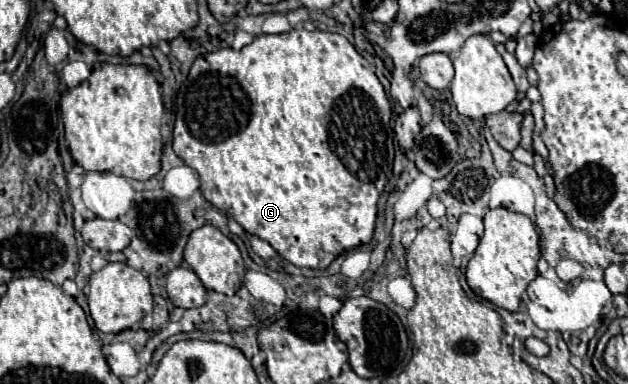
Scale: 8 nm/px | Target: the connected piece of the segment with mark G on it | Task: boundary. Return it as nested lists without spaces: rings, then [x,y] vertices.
[[[292,29],[280,35],[258,35],[250,45],[236,51],[232,47],[218,49],[198,57],[190,69],[188,79],[182,83],[176,97],[176,125],[174,125],[174,153],[200,175],[202,195],[224,215],[236,219],[250,235],[268,241],[286,261],[296,267],[326,269],[340,253],[360,247],[372,239],[376,221],[378,197],[392,175],[394,161],[394,131],[390,127],[392,107],[382,83],[378,81],[372,65],[352,47],[352,43],[338,33]]]

